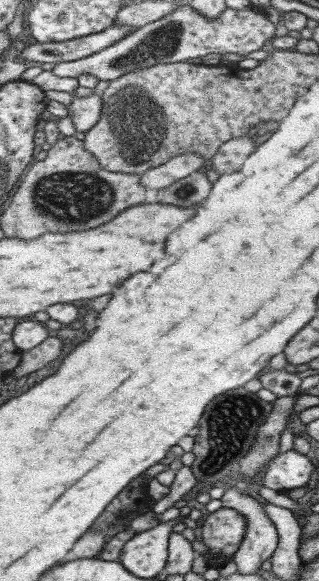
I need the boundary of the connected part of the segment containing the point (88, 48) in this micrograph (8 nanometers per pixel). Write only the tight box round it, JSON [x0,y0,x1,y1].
[18,24,135,65]

